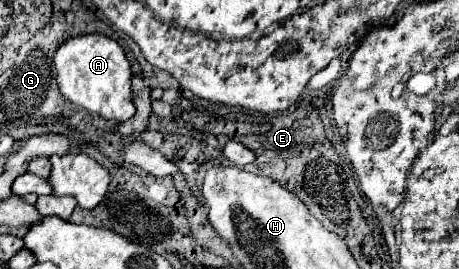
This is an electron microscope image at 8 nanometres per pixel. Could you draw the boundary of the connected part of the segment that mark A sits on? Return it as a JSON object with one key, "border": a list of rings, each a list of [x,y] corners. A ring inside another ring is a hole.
{"border":[[[86,34],[66,40],[56,56],[54,64],[58,70],[56,82],[62,92],[62,96],[90,114],[102,116],[106,120],[114,122],[126,122],[134,116],[134,104],[132,104],[132,90],[130,90],[130,62],[124,56],[124,50],[112,40],[102,34]]]}

